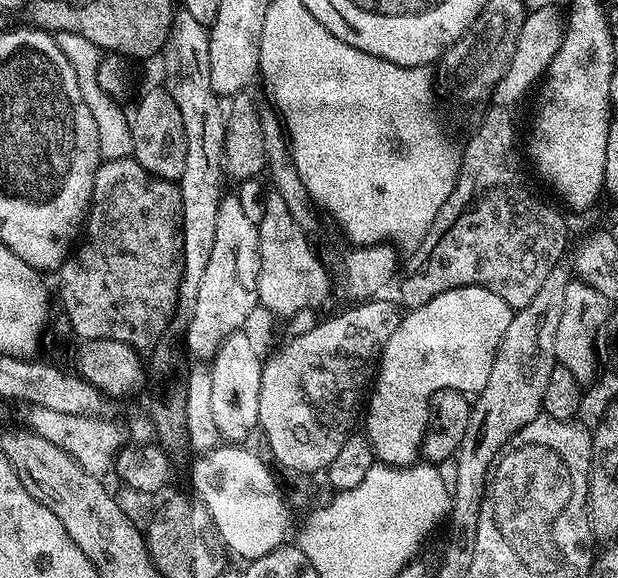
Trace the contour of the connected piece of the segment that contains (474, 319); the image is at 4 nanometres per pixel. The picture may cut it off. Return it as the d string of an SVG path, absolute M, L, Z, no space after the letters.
M462 286L401 315L398 330L390 334L390 342L380 356L374 387L366 400L368 421L363 431L379 463L401 469L417 463L420 443L428 429L428 404L438 390L453 388L465 394L483 390L513 311L498 294L482 286Z

